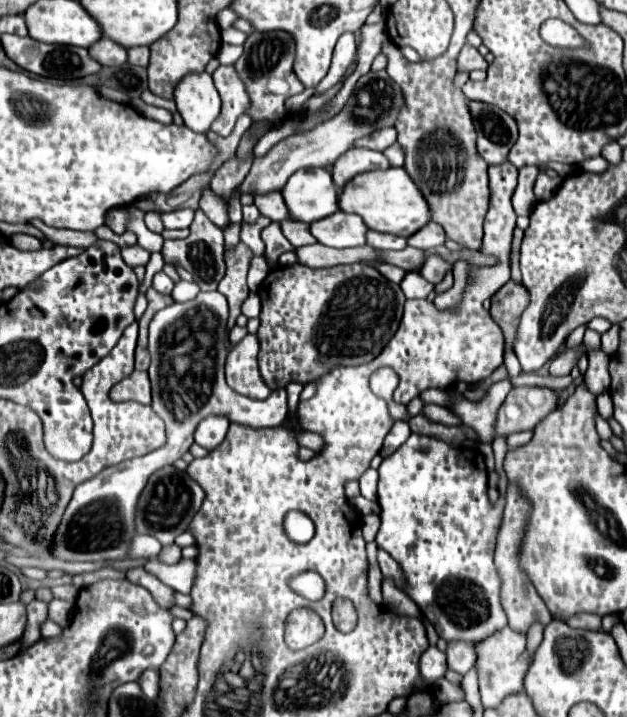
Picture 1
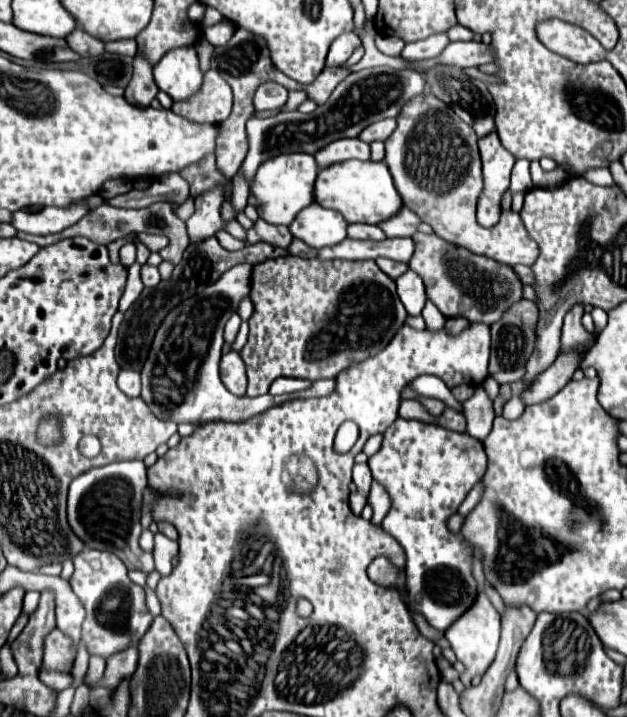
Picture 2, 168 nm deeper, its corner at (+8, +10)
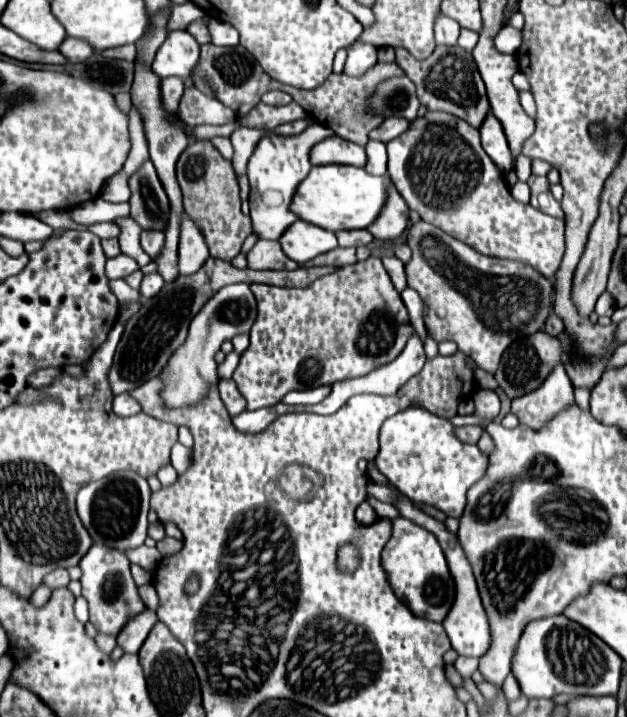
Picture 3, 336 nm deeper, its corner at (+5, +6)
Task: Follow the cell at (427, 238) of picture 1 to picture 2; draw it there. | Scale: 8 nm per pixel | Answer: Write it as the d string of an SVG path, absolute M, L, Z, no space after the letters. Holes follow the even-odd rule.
M405 207L401 213L397 213L397 217L391 217L391 221L383 221L381 229L385 229L387 237L413 237L419 231L421 223L421 217Z

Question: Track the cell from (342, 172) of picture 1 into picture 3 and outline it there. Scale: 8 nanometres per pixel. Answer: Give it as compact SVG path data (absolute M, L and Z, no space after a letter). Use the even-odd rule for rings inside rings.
M334 135L334 137L324 139L312 147L310 163L312 165L340 163L340 165L364 167L366 165L366 153L360 145L356 145L352 141L344 141L342 137Z

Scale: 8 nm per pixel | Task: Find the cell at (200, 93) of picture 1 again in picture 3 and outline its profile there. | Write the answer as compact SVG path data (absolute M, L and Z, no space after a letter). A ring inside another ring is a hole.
M170 31L162 47L156 51L152 69L164 79L170 75L190 77L200 57L200 45L188 31Z

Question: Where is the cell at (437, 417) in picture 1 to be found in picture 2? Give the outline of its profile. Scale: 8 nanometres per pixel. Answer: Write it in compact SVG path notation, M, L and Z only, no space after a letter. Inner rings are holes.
M445 407L443 415L441 415L441 427L463 433L465 431L465 417L463 417L463 413L455 411L453 407Z

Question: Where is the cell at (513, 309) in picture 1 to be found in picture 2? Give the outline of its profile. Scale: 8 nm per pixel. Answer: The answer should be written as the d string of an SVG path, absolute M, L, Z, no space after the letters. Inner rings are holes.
M529 299L515 301L503 317L491 327L491 359L489 375L525 367L533 351L533 325L537 323L537 307Z

